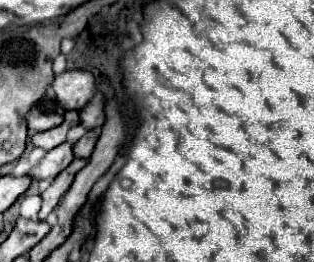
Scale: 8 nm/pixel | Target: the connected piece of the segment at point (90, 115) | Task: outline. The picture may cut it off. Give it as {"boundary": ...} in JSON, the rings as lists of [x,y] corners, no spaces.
{"boundary":[[[97,92],[97,94],[93,96],[93,100],[89,102],[89,106],[85,106],[85,108],[79,112],[79,116],[81,116],[81,124],[83,124],[85,128],[91,130],[91,128],[103,126],[103,122],[105,122],[103,104],[105,104],[105,98],[103,98],[101,92]]]}

